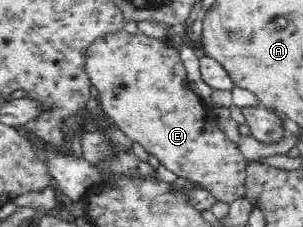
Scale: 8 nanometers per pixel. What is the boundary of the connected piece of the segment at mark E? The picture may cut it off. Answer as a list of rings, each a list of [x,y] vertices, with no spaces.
[[[125,31],[95,42],[89,50],[87,71],[92,85],[98,90],[99,108],[109,116],[114,126],[121,128],[131,140],[139,142],[148,153],[154,154],[167,170],[171,170],[179,178],[196,183],[212,192],[219,201],[226,203],[239,196],[246,196],[246,190],[243,189],[246,159],[225,133],[219,134],[219,129],[209,128],[211,122],[207,122],[205,118],[202,101],[188,88],[185,67],[175,49],[174,45],[164,44],[155,38],[148,38],[141,33],[128,35]]]

